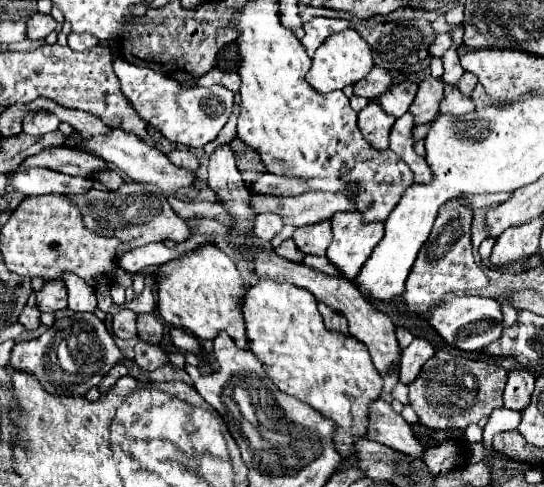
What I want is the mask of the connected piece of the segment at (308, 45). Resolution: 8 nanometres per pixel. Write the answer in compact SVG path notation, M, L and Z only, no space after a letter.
M315 16L309 22L303 24L303 32L305 36L301 38L301 44L305 46L305 50L309 52L309 56L315 54L315 50L325 42L327 36L331 36L333 32L341 32L349 28L349 20L345 18L323 18L323 16Z

